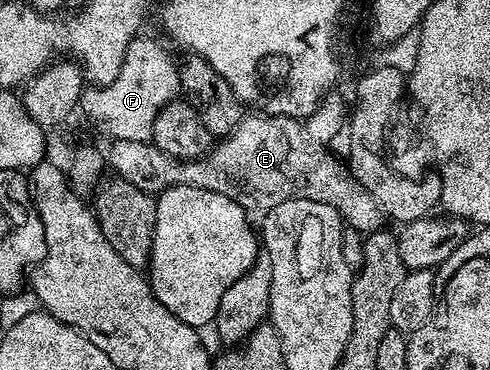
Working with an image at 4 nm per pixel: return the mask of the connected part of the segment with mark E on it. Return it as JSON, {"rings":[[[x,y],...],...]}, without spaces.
{"rings":[[[251,113],[244,116],[242,122],[230,135],[224,136],[211,152],[201,159],[194,160],[176,160],[149,141],[143,143],[103,137],[100,138],[100,142],[96,142],[95,148],[104,164],[109,169],[111,167],[118,178],[126,180],[128,186],[135,187],[147,195],[157,195],[165,188],[174,186],[209,189],[210,192],[220,193],[231,200],[236,200],[244,211],[248,213],[255,211],[257,215],[269,212],[289,199],[307,198],[333,205],[350,228],[352,226],[367,235],[380,230],[384,226],[385,216],[378,202],[371,196],[366,186],[352,177],[346,166],[341,167],[340,158],[329,152],[324,144],[316,142],[311,135],[308,139],[303,139],[305,129],[306,126],[298,119],[287,118],[284,115]]]}

